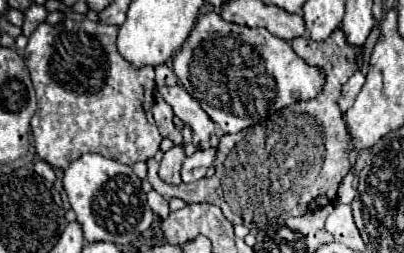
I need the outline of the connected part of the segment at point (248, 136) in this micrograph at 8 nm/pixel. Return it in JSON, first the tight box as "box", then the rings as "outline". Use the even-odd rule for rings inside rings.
{"box":[152,28,360,230],"outline":[[[336,28],[332,32],[332,36],[328,40],[322,40],[322,42],[314,42],[308,36],[298,36],[298,38],[292,38],[290,44],[300,58],[306,58],[306,62],[320,64],[324,68],[326,86],[320,92],[320,96],[314,100],[308,100],[308,102],[296,102],[294,106],[286,106],[278,114],[272,114],[272,116],[278,116],[278,122],[274,122],[272,126],[258,124],[258,126],[250,126],[246,130],[240,130],[238,134],[224,134],[220,138],[220,144],[218,144],[218,152],[216,152],[216,160],[214,160],[216,172],[212,178],[200,178],[198,182],[181,183],[178,186],[158,180],[158,182],[152,182],[152,188],[156,192],[160,192],[166,200],[178,197],[184,200],[186,204],[194,204],[194,202],[216,204],[222,208],[224,216],[232,224],[234,224],[236,206],[238,206],[240,216],[242,216],[242,224],[250,230],[262,230],[262,226],[280,222],[282,218],[308,214],[312,210],[318,210],[318,208],[334,202],[334,198],[338,194],[338,186],[350,170],[350,164],[348,164],[348,130],[346,130],[346,122],[342,120],[342,114],[338,108],[338,98],[340,98],[340,90],[342,90],[344,82],[358,70],[360,48],[350,46],[346,42],[346,34],[342,32],[342,28]]]}

